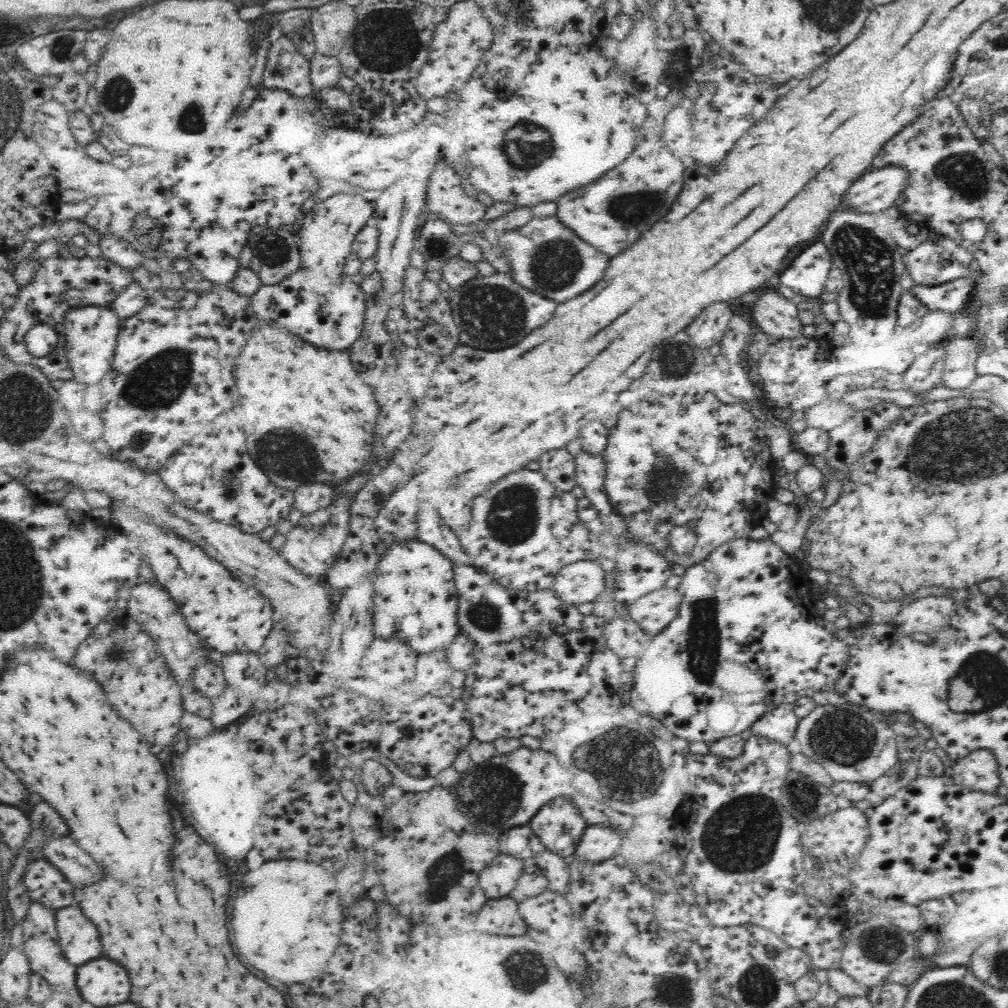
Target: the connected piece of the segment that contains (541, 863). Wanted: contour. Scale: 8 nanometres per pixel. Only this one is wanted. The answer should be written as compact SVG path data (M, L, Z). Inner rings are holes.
M556 853L539 855L530 868L542 868L547 882L550 884L548 892L558 892L564 896L569 893L570 867L567 867L567 859Z

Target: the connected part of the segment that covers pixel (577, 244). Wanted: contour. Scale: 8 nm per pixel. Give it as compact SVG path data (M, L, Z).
M533 216L513 229L491 230L478 240L479 252L500 265L523 288L548 298L556 304L574 299L590 290L608 268L608 256L564 226L554 216Z

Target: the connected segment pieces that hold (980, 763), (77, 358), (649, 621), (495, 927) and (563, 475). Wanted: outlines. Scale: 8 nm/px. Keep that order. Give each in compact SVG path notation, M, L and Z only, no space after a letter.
M978 749L965 758L951 761L949 773L956 784L964 784L974 790L998 792L1002 790L998 765L992 752Z
M110 307L72 308L66 314L62 330L65 334L63 345L74 380L85 384L94 392L103 377L111 370L119 331L118 316L111 311Z
M676 581L658 585L629 606L629 618L652 635L661 634L673 621L682 604L682 592Z
M508 896L502 899L488 899L477 912L475 926L486 933L504 936L526 935L529 928L517 911L518 902Z
M564 448L548 450L545 452L536 464L546 477L546 480L556 485L556 488L564 491L577 491L575 449Z

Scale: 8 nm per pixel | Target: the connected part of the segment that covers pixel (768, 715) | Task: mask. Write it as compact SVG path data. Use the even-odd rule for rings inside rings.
M791 698L769 708L759 719L753 722L747 734L760 735L780 744L795 746L795 730L799 719L794 712Z

